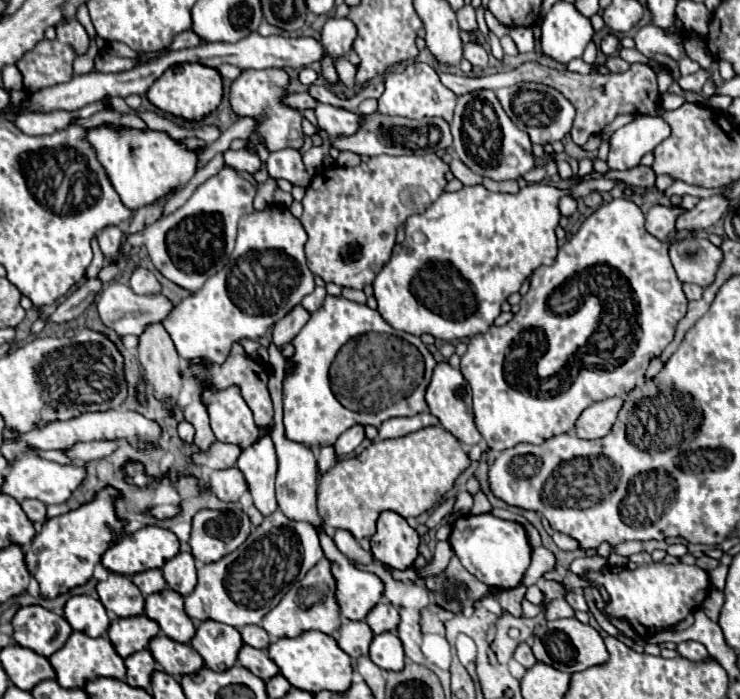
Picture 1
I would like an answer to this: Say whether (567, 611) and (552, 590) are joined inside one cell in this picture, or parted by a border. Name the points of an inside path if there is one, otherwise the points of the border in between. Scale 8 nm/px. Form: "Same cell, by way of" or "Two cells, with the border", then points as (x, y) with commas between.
Two cells, with the border (544, 609), (546, 608), (546, 605), (548, 605), (548, 603), (554, 602), (554, 599), (565, 598)

